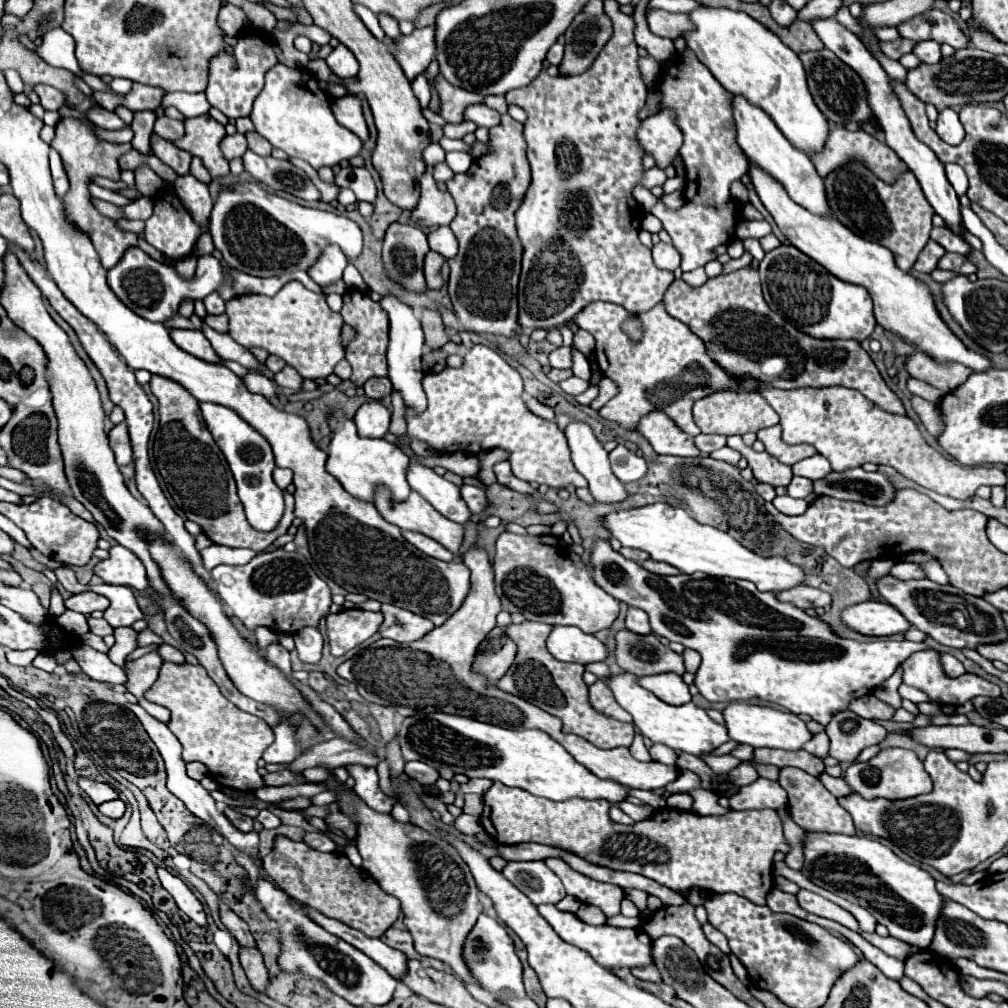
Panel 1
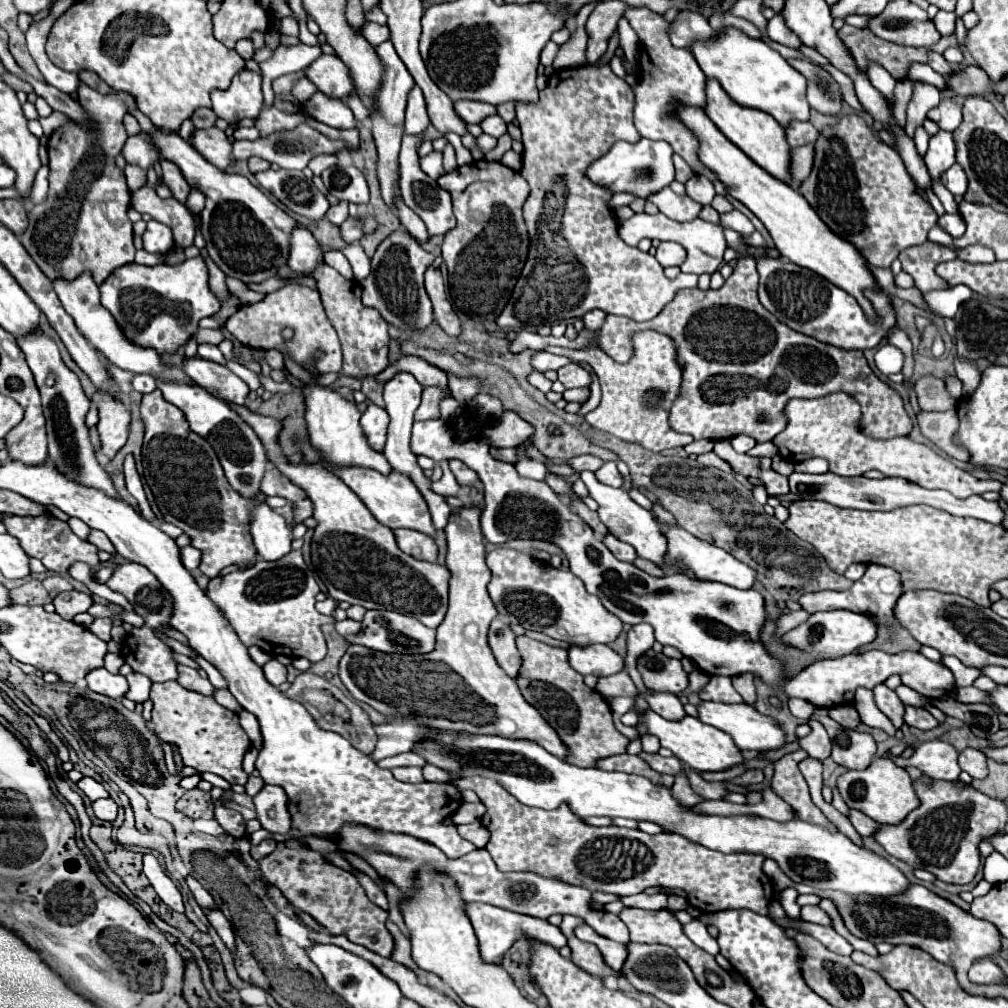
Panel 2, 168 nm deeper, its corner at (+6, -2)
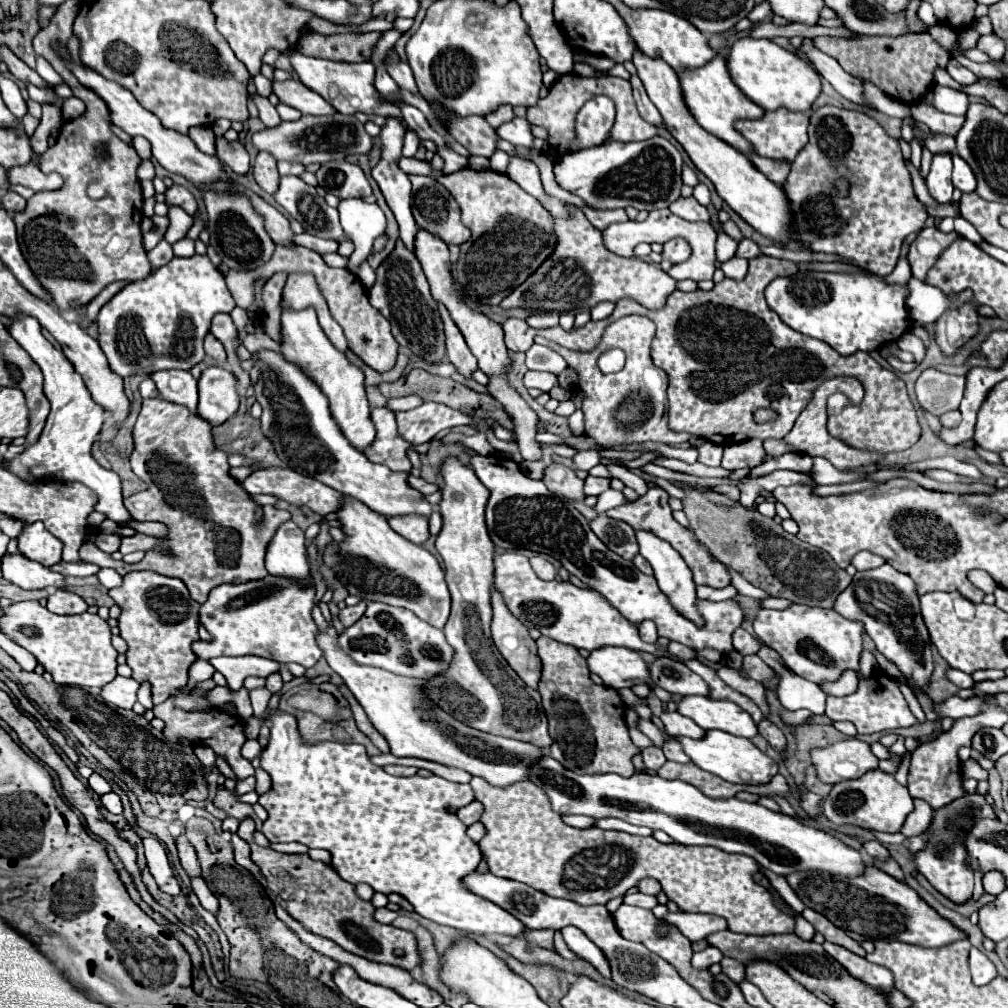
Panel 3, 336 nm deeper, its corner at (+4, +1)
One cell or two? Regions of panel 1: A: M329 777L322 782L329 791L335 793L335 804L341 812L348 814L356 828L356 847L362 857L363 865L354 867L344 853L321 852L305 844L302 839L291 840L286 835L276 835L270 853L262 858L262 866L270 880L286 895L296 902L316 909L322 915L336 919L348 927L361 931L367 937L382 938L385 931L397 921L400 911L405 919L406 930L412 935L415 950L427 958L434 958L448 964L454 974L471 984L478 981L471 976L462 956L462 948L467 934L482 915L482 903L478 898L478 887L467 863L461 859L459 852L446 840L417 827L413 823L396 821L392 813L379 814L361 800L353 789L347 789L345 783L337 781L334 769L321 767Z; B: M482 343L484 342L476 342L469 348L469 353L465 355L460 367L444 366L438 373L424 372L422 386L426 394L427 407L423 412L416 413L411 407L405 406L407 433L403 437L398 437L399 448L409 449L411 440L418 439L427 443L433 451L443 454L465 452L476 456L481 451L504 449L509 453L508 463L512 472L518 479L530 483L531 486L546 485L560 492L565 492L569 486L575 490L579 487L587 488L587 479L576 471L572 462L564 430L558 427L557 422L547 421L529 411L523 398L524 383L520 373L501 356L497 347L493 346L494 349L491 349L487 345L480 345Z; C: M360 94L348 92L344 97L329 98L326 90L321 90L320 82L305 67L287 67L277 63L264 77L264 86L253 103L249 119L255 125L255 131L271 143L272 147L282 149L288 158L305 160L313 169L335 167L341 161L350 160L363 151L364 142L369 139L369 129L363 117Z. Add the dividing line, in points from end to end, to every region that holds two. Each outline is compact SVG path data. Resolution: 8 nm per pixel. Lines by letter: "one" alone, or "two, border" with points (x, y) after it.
A: two, border (361, 868), (385, 892), (396, 898), (399, 902), (400, 910)
B: one
C: two, border (330, 98), (330, 106), (334, 118), (363, 142)

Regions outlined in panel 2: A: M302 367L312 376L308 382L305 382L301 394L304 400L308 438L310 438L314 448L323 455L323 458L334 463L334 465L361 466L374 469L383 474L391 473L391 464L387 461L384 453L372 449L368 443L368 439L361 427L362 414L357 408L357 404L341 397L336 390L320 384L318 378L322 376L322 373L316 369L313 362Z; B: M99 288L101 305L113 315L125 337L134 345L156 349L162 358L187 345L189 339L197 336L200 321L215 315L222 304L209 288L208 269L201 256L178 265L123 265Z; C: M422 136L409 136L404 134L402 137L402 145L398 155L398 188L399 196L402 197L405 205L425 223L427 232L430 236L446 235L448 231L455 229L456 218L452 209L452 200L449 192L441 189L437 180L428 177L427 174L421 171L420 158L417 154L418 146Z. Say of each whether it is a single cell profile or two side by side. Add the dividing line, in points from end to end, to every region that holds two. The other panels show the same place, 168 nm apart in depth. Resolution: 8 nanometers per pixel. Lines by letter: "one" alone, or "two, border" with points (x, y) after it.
A: one
B: one
C: one

